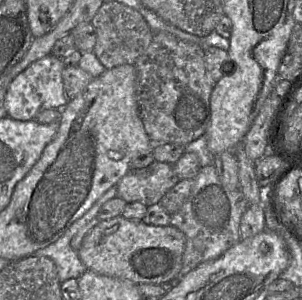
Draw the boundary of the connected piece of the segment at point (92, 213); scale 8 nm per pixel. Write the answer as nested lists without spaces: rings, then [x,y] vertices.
[[[112,186],[107,190],[92,207],[78,220],[57,241],[49,246],[37,250],[36,256],[45,256],[55,263],[58,278],[61,284],[70,279],[78,279],[86,269],[79,258],[78,252],[71,247],[72,238],[93,218],[95,218],[104,203],[117,197],[117,188]]]

